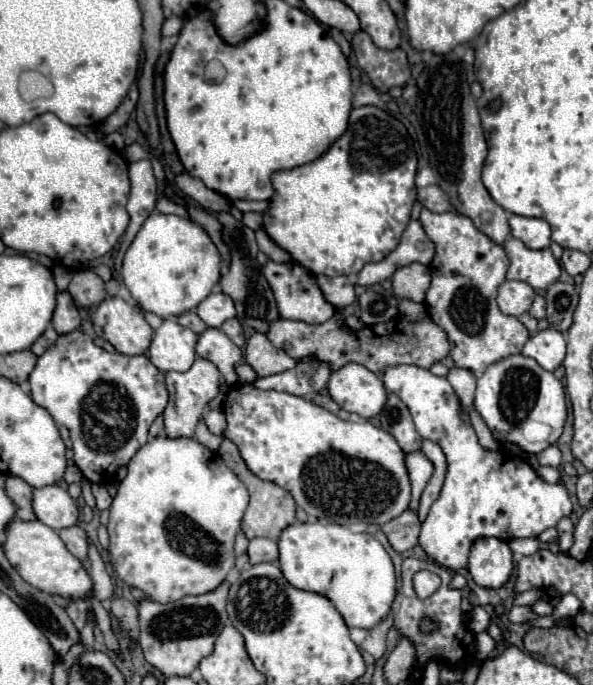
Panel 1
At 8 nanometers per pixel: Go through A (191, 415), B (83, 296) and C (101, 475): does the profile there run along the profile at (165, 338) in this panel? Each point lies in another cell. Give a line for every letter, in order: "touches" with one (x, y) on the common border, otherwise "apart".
A: touches (182, 371)
B: apart
C: touches (154, 364)

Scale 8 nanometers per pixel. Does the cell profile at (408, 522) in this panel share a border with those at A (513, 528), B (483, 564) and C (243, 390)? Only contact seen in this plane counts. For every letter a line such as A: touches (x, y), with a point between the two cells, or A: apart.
A: touches (419, 533)
B: apart
C: touches (392, 518)

